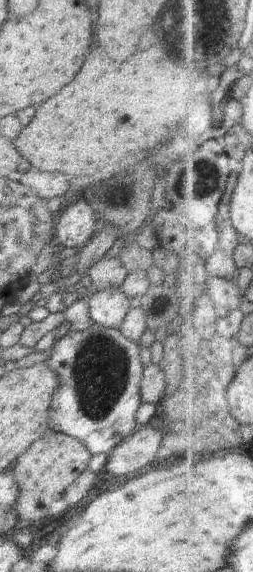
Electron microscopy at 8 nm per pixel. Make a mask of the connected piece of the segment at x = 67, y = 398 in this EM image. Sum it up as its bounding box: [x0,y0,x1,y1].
[45,322,143,455]

